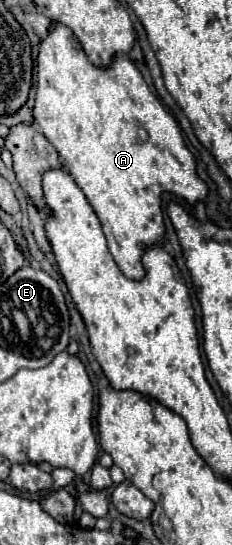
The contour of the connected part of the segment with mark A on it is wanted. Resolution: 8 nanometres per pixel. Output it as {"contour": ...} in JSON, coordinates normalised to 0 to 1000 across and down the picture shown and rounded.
{"contour":[[[233,42],[216,64],[172,79],[147,222],[172,229],[190,251],[241,270],[276,306],[302,314],[328,339],[405,380],[474,464],[517,497],[552,512],[603,516],[629,505],[612,486],[621,461],[716,439],[698,358],[741,354],[767,365],[793,365],[810,376],[845,376],[905,354],[897,339],[845,317],[845,292],[793,266],[759,218],[698,196],[586,119],[543,101],[500,101],[474,123],[422,127],[379,112],[319,61],[293,50]]]}

